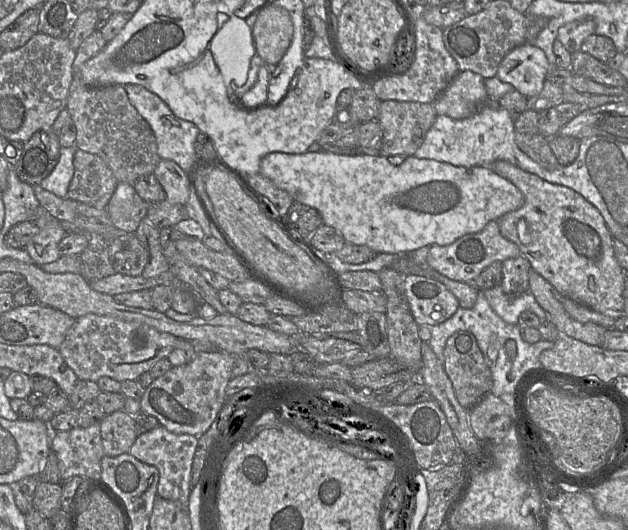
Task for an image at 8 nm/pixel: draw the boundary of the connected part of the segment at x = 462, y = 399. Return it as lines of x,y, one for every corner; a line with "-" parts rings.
457,331
448,338
444,348
444,370
452,383
456,399
465,409
476,405
492,388
491,371
476,338
469,331

